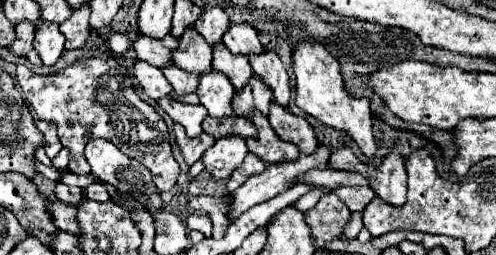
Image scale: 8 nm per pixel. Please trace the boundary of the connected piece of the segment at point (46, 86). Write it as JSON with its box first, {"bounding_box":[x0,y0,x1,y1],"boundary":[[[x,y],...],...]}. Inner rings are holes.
{"bounding_box":[17,54,179,190],"boundary":[[[109,54],[77,60],[55,76],[37,76],[25,66],[17,66],[17,80],[37,118],[57,126],[61,144],[71,152],[71,160],[67,164],[69,172],[89,174],[91,166],[87,164],[83,150],[89,140],[105,138],[129,158],[139,160],[153,174],[153,182],[159,190],[169,190],[175,186],[179,178],[179,164],[171,154],[165,122],[151,104],[137,96],[129,76],[113,78]]]}

